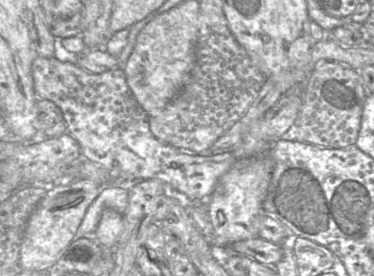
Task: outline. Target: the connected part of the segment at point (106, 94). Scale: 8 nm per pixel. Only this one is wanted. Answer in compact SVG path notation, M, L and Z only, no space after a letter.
M37 56L32 63L38 99L52 101L62 111L69 133L79 144L83 159L105 167L114 187L129 189L141 180L163 182L165 192L181 192L195 203L206 202L219 179L237 161L233 153L198 155L160 142L149 128L149 116L133 97L122 69L90 73L76 64Z

